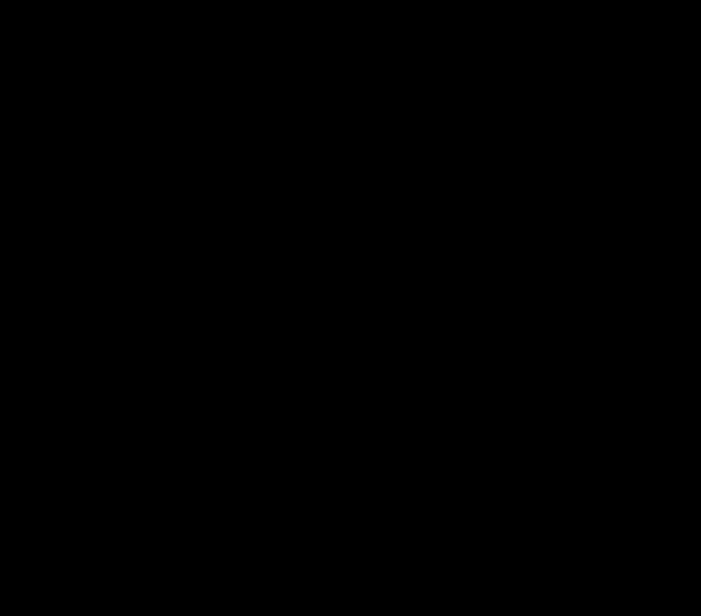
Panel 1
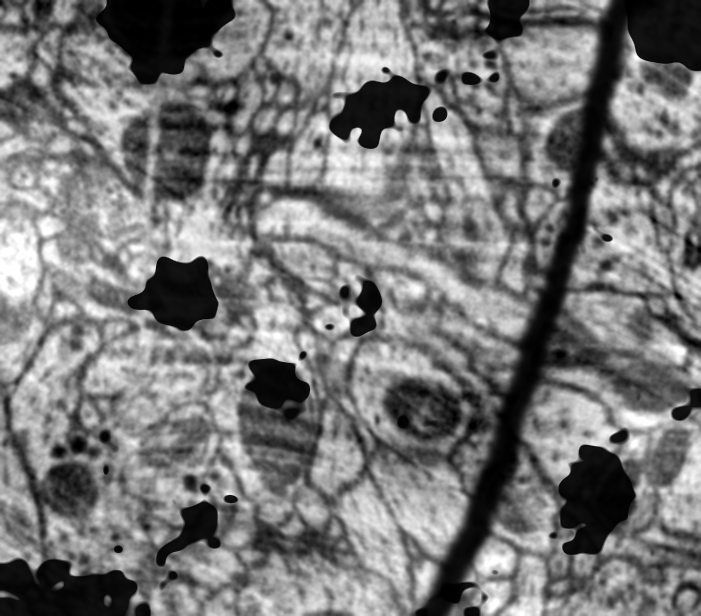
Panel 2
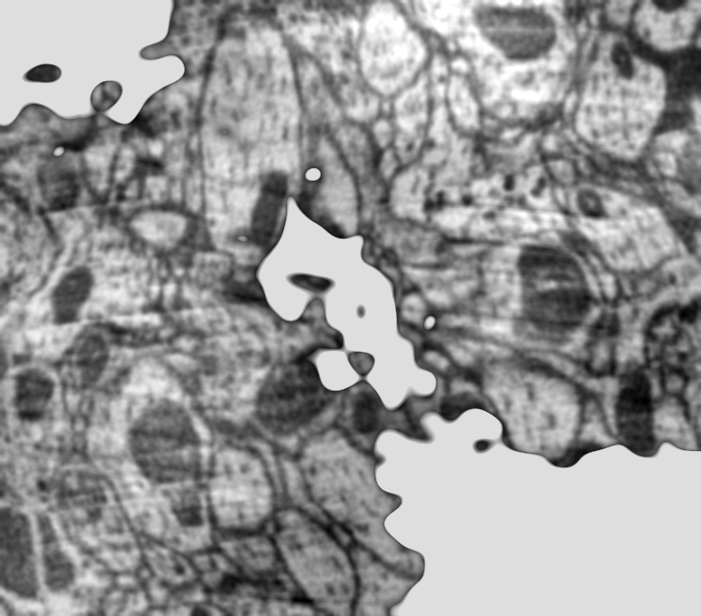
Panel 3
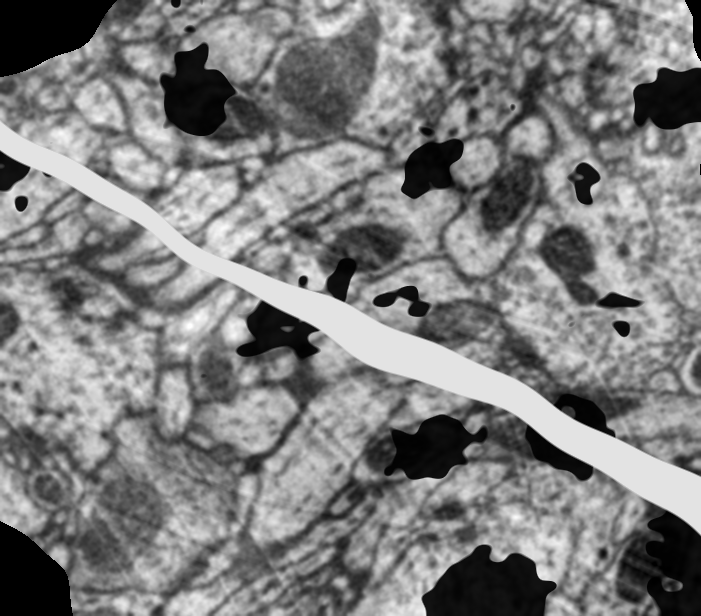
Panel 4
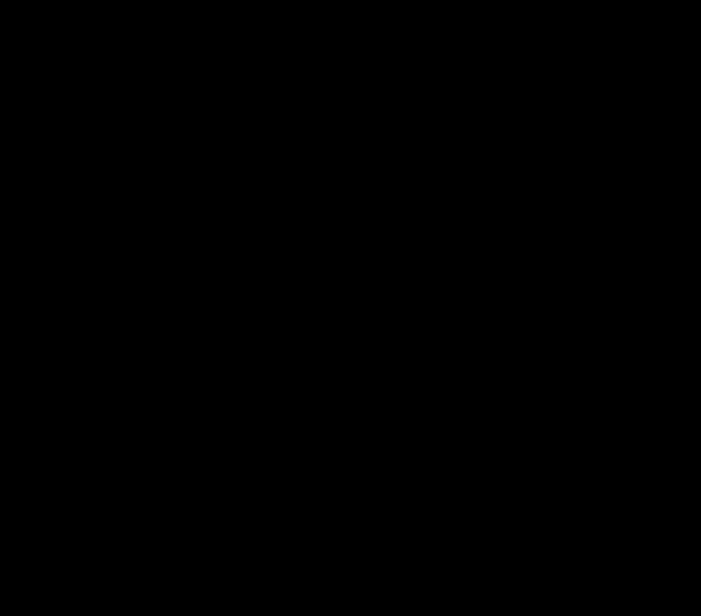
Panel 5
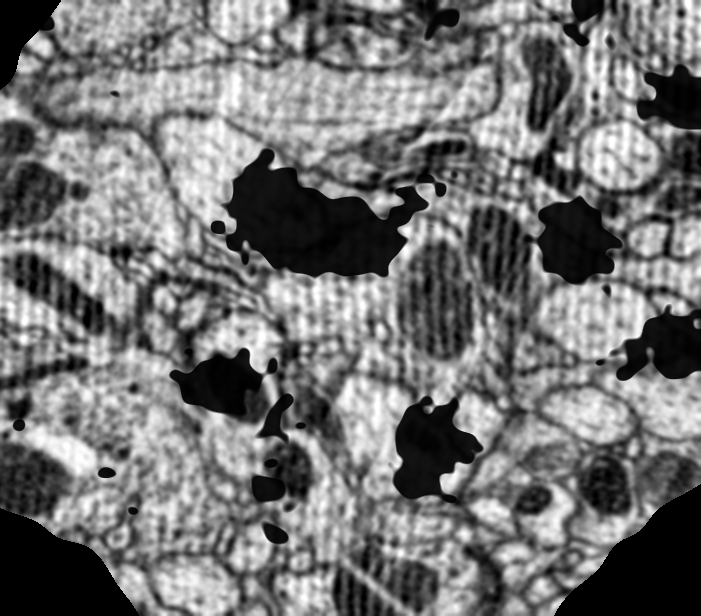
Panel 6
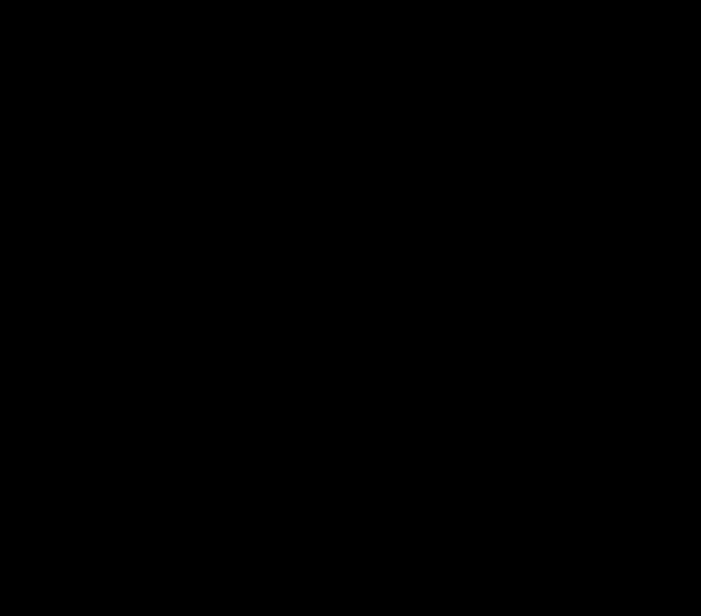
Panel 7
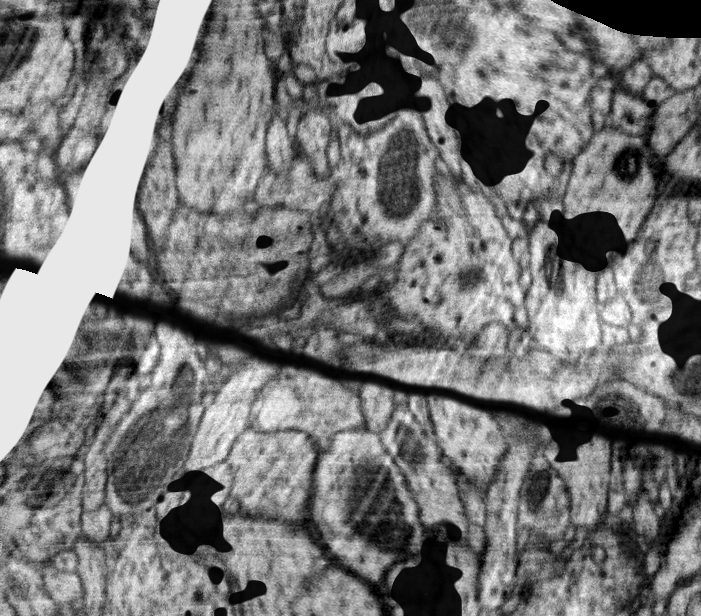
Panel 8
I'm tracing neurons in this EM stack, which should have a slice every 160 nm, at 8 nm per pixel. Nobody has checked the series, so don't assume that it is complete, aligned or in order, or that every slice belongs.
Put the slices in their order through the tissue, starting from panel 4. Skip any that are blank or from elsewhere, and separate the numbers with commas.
4, 8, 2, 3, 6

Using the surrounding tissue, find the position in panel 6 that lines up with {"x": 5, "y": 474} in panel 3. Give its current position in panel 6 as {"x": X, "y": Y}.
{"x": 315, "y": 554}

